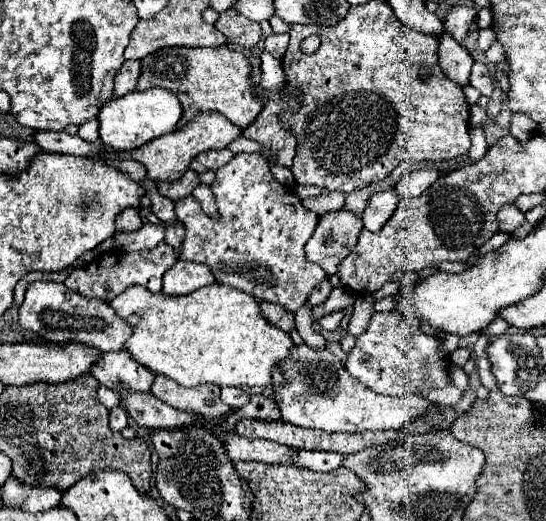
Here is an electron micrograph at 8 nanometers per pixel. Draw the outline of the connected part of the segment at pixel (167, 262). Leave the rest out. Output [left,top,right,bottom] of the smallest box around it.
[65,242,177,300]

